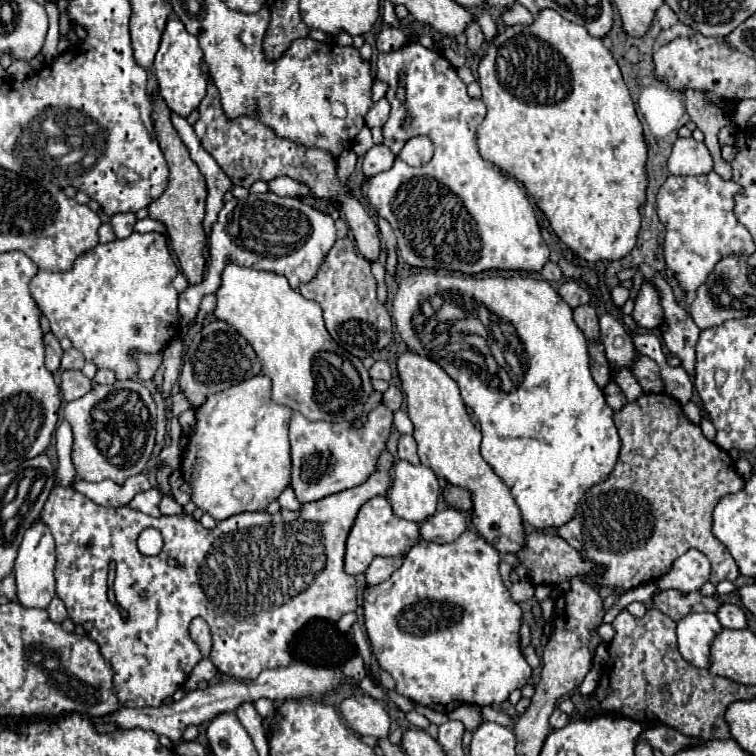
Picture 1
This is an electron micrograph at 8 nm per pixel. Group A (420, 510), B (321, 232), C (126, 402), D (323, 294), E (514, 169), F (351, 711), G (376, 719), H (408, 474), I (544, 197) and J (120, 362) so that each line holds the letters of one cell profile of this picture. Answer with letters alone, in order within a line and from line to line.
A H
B
C
D
E I
F G
J

